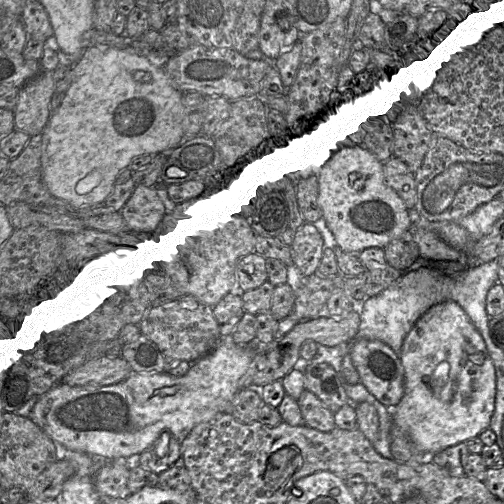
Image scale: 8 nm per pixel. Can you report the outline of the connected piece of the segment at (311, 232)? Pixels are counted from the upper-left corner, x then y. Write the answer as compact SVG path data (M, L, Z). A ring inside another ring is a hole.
M305 222L297 228L291 244L292 261L304 276L317 272L324 249L321 234L313 223Z

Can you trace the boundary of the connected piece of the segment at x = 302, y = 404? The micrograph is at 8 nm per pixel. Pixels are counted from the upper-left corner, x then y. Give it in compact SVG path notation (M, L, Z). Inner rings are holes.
M304 390L297 399L305 425L320 432L330 432L336 425L332 413L313 393Z

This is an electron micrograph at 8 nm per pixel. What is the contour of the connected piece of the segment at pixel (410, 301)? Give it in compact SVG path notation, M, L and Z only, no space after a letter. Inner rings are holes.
M497 259L483 264L469 265L463 273L455 276L442 275L427 267L412 267L402 273L402 276L387 289L364 301L362 313L360 314L360 326L355 339L378 340L389 346L399 355L404 338L426 311L439 303L454 301L465 311L473 325L483 337L486 347L488 346L488 342L492 340L492 338L489 330L490 317L486 310L486 298L489 289L495 283L499 283Z

